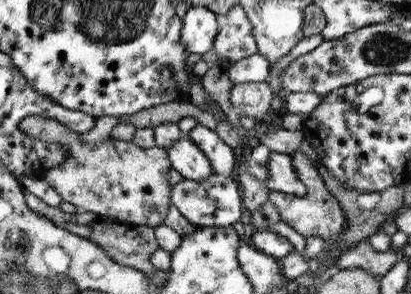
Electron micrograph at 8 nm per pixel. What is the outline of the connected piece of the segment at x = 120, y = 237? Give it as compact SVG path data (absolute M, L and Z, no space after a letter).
M24 191L27 198L27 204L35 213L48 217L49 220L56 222L61 228L69 230L69 232L77 234L81 237L91 239L96 245L99 245L111 260L133 267L139 271L145 272L149 278L158 270L153 267L150 258L159 248L154 234L154 228L143 225L134 224L133 221L119 219L112 216L102 216L93 212L78 210L75 213L63 212L61 208L53 207L48 202L41 201L41 198L35 197L32 193Z

